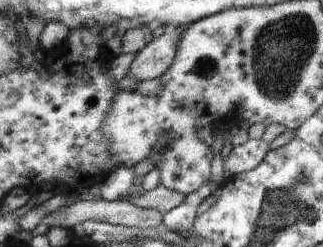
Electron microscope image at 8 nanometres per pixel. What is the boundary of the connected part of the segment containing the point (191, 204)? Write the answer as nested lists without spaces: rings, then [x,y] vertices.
[[[209,183],[199,188],[199,190],[192,192],[185,197],[185,200],[178,206],[169,209],[162,216],[162,222],[169,228],[169,230],[186,230],[190,231],[194,222],[196,221],[197,206],[203,200],[210,196],[211,186]]]

